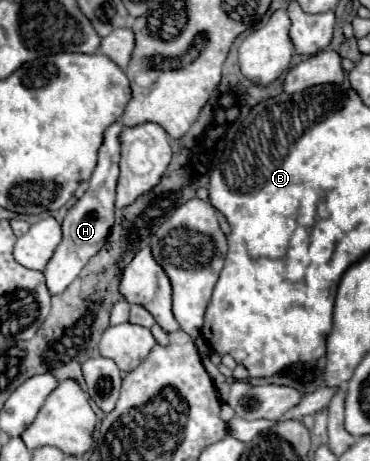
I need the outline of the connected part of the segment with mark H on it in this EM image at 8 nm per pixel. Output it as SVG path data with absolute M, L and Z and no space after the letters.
M114 123L104 133L104 143L98 151L98 165L88 181L86 193L68 209L62 231L64 237L60 245L56 247L52 259L48 261L44 269L46 285L52 295L62 293L82 271L82 267L88 263L90 257L94 257L106 243L106 237L114 225L114 191L116 191L116 179L118 179L118 161L120 161L120 145L118 145L118 133L122 131L120 123Z

